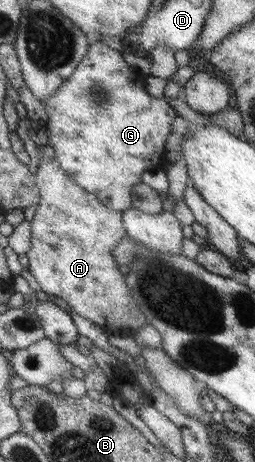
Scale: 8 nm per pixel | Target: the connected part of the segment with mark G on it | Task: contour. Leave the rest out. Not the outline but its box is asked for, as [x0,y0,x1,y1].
[42,41,176,213]

